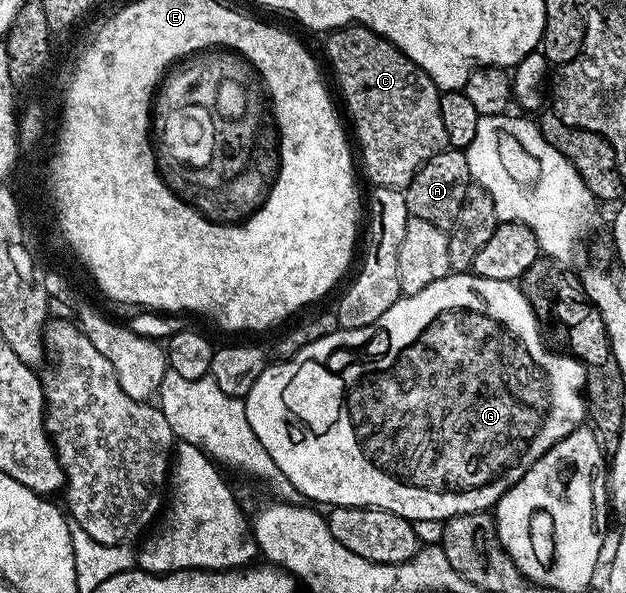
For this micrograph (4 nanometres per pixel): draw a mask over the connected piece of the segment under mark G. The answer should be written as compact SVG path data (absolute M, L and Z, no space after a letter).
M473 271L456 272L432 282L432 286L420 290L420 294L399 296L396 303L388 306L388 310L384 310L384 314L380 314L380 318L372 322L372 326L343 328L304 346L304 350L300 350L288 360L271 363L260 374L260 378L256 378L256 386L252 386L252 390L244 398L248 424L252 426L260 446L268 450L272 462L276 462L288 482L292 482L299 497L315 505L383 508L411 522L445 522L460 514L485 512L493 509L498 499L513 484L520 482L520 478L524 478L530 467L547 450L556 446L556 442L572 434L572 430L583 427L588 416L584 395L588 375L586 365L569 354L553 352L552 349L546 348L541 331L543 332L543 329L540 327L538 316L517 283L480 278L475 276Z

